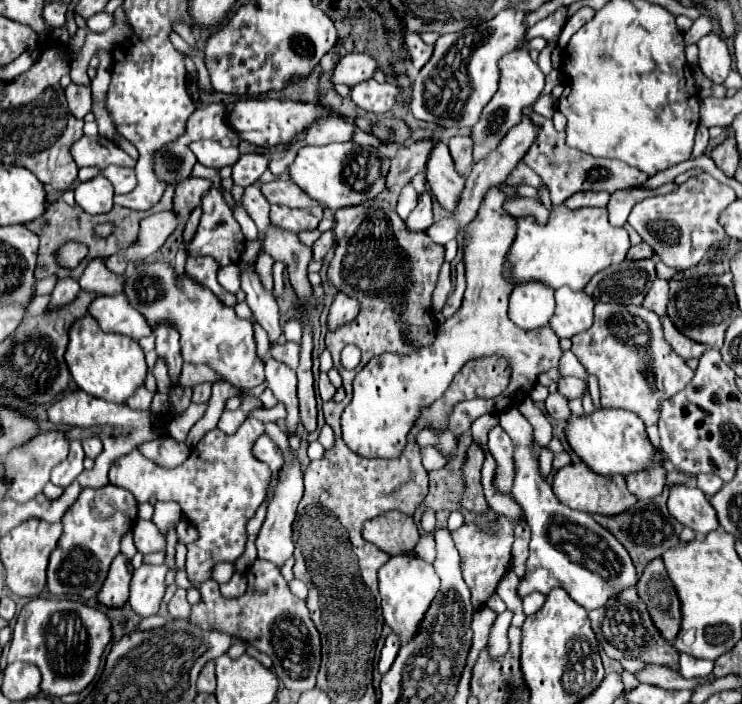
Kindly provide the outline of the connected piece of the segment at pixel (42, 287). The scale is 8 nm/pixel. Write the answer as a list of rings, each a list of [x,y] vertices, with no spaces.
[[[50,276],[46,279],[36,281],[36,295],[46,295],[52,293],[58,279],[56,276]]]

